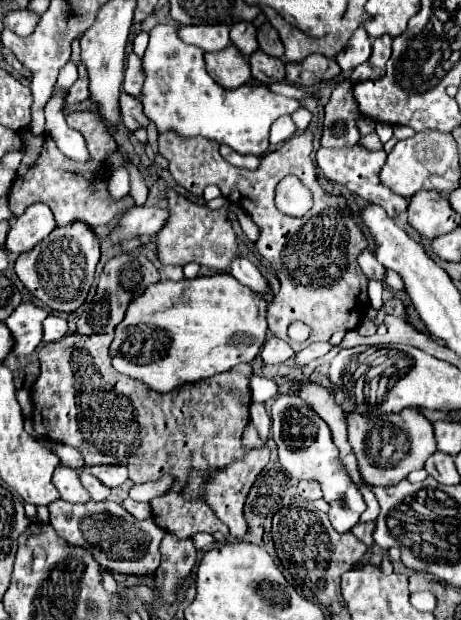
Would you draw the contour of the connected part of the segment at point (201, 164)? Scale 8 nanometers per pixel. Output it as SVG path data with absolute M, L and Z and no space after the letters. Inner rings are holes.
M174 131L158 135L158 149L170 161L168 171L180 187L200 197L206 185L218 185L220 191L228 193L228 199L244 209L260 227L262 235L256 247L276 269L276 277L282 285L268 307L268 325L272 335L286 341L286 331L292 321L302 321L312 329L310 337L294 347L294 351L304 349L304 345L312 341L328 341L334 331L356 329L368 311L368 277L358 265L358 255L368 249L368 239L346 199L328 195L318 185L316 167L310 157L312 139L312 131L294 135L284 141L280 149L266 153L260 159L258 169L248 171L226 163L218 153L220 145L216 141L204 137L180 139ZM286 175L296 175L314 195L314 207L304 217L288 217L274 207L274 189Z

